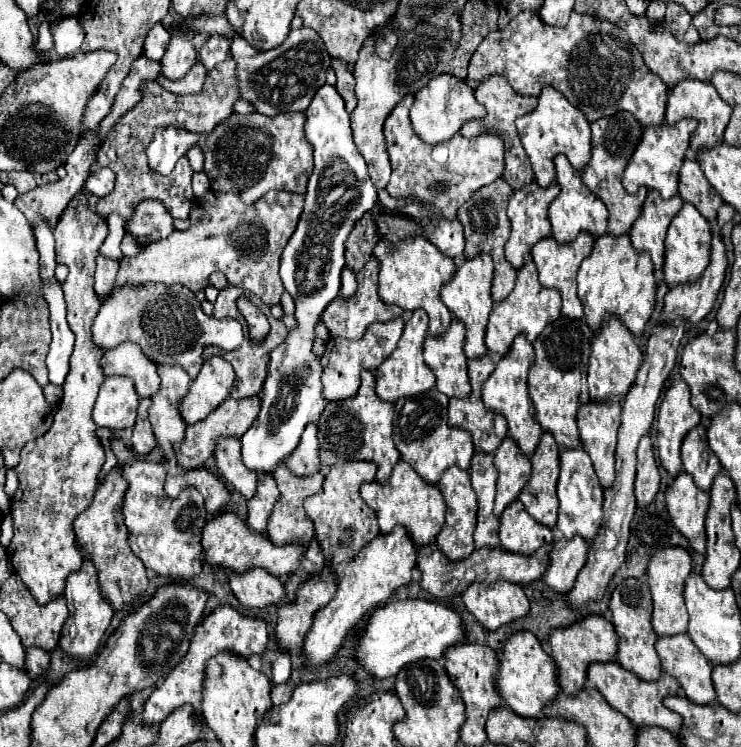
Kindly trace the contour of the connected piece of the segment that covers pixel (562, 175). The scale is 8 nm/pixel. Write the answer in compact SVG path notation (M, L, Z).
M555 155L553 157L555 171L557 171L557 183L561 187L561 193L551 201L549 205L549 223L551 223L551 237L557 243L571 243L577 233L589 231L593 237L599 237L607 233L607 207L593 195L585 183L581 183L581 173L571 167L571 163L565 159L565 155Z

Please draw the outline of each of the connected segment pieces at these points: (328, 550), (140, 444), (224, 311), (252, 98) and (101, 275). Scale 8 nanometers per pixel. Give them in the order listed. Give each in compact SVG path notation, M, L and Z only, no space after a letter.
M369 461L337 463L325 475L323 489L317 495L305 499L305 511L315 525L323 557L331 561L333 571L341 571L341 567L349 563L349 559L353 559L353 555L357 555L357 551L361 551L361 547L365 547L365 543L375 539L379 533L375 511L359 495L359 485L373 481L375 471L377 465Z
M141 399L139 407L137 407L137 421L135 421L133 435L131 435L131 447L141 457L147 455L157 445L151 423L147 419L147 409L149 409L149 405L145 403L145 399Z
M227 285L225 289L219 291L219 297L217 297L215 309L213 309L213 317L215 317L215 319L231 317L231 319L239 319L239 321L241 321L243 317L239 315L239 311L237 311L237 307L235 307L235 299L237 299L239 295L245 295L245 297L249 297L249 299L255 299L253 293L243 291L243 289L239 289L239 287L233 287L233 285Z
M309 27L291 29L287 39L271 51L257 51L249 47L245 39L233 37L229 51L231 59L237 65L235 75L237 75L239 99L249 101L257 113L269 117L291 111L305 111L315 91L321 85L325 85L325 73L331 63L331 57L325 51L321 37Z
M99 255L97 257L97 267L95 267L95 293L99 297L105 297L105 291L109 291L109 287L113 287L113 279L117 277L117 261Z

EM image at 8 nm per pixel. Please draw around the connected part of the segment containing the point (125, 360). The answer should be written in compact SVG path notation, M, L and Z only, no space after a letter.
M121 343L121 347L105 351L101 357L101 369L103 375L123 375L133 379L135 393L141 397L153 395L161 383L155 363L133 343Z

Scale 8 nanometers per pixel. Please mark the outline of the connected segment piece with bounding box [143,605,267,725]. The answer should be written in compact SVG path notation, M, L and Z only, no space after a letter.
M229 605L213 609L195 629L195 635L191 639L191 647L183 661L157 685L157 689L151 693L151 697L145 703L143 709L143 723L147 725L157 725L161 723L173 709L189 703L193 707L201 707L201 689L203 689L203 677L205 677L205 663L221 653L221 651L235 651L243 657L249 657L251 653L263 653L267 647L267 623L259 617L247 617L235 611Z

